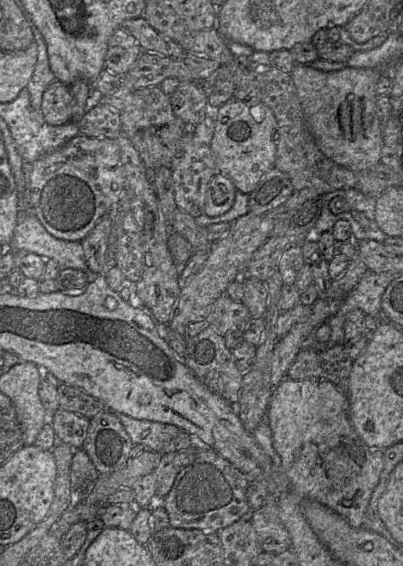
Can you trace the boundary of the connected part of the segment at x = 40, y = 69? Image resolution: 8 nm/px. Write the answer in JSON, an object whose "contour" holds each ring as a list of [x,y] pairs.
{"contour":[[[31,18],[28,22],[34,36],[34,41],[37,44],[37,61],[26,88],[30,95],[31,106],[33,109],[40,111],[43,93],[55,80],[55,76],[49,66],[46,43]]]}

